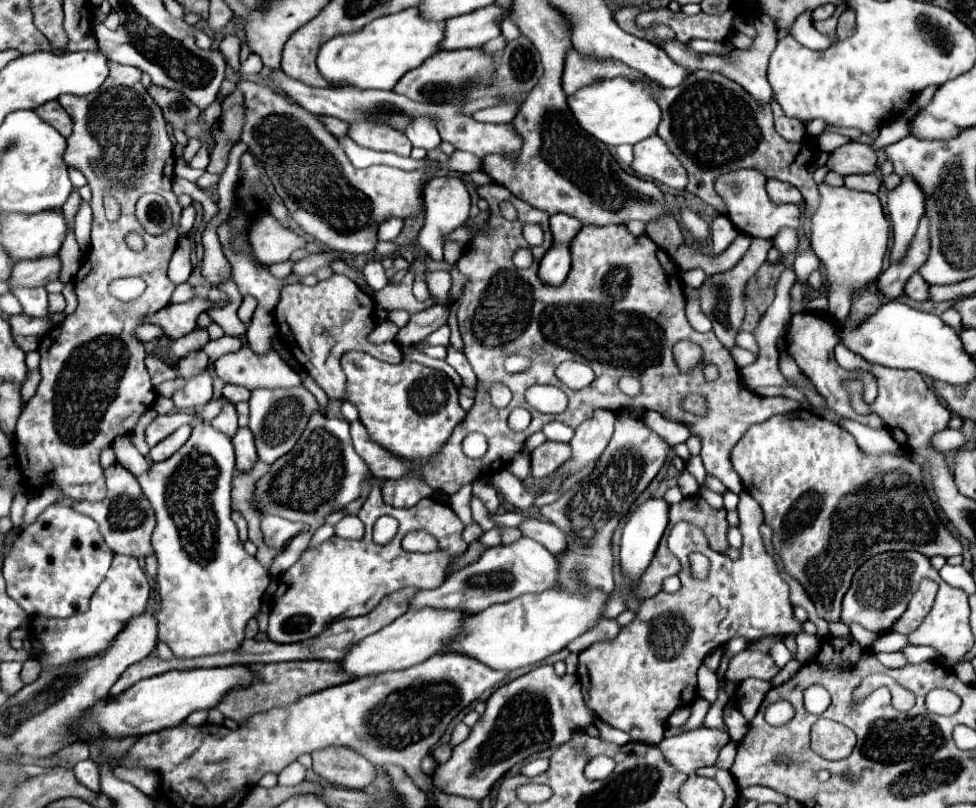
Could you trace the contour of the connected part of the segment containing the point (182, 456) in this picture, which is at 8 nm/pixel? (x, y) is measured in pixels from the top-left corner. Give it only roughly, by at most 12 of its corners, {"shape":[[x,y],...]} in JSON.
{"shape":[[211,425],[137,477],[159,641],[237,651],[269,585],[231,519]]}

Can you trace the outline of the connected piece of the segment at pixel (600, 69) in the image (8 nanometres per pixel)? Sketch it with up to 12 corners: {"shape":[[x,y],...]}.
{"shape":[[569,49],[563,73],[563,89],[573,95],[593,81],[617,75],[649,81],[633,69],[613,61],[581,61]]}

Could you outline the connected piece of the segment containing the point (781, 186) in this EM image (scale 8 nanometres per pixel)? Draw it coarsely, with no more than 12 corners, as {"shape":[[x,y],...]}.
{"shape":[[767,181],[767,193],[777,203],[801,203],[791,183]]}

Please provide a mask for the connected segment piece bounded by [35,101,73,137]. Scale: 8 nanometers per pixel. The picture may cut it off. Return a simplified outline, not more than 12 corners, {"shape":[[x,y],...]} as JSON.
{"shape":[[57,101],[35,109],[63,137],[71,135],[73,121]]}

